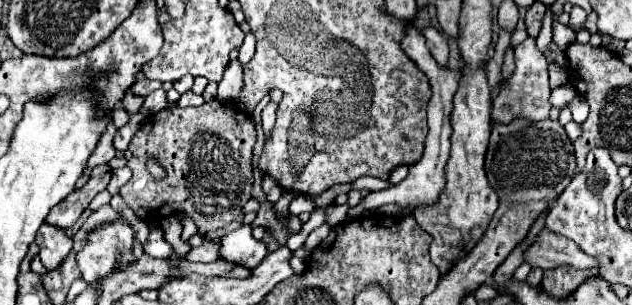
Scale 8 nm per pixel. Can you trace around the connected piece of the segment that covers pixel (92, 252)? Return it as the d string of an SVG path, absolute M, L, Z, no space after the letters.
M115 221L93 231L89 243L77 253L81 277L91 283L107 277L115 267L129 267L137 259L133 255L133 231L127 223Z

